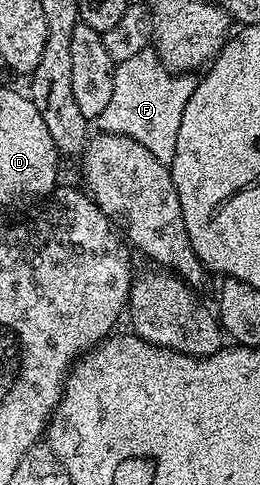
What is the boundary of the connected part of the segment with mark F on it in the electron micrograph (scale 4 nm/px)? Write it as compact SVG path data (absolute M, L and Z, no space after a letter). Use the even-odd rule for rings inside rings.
M152 48L141 50L115 65L111 101L96 120L97 125L105 133L126 135L144 144L161 163L169 165L175 158L184 107L195 91L196 82L197 77L191 73L167 69Z

